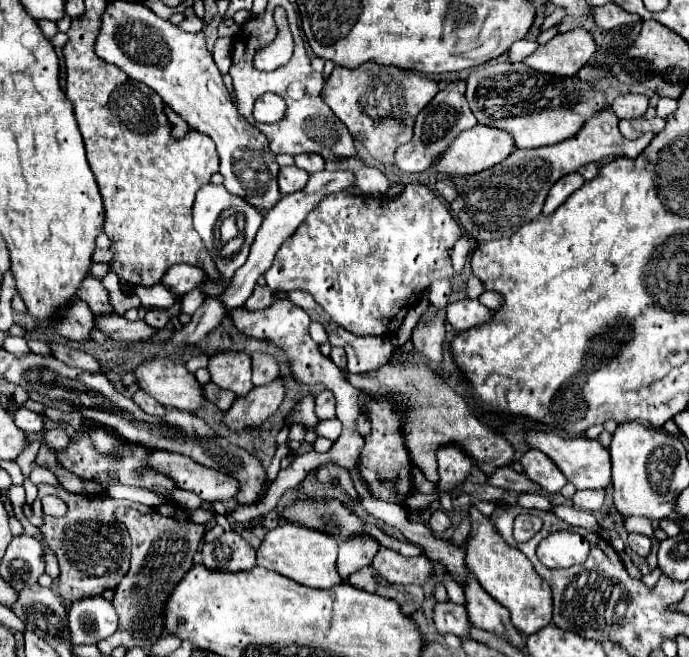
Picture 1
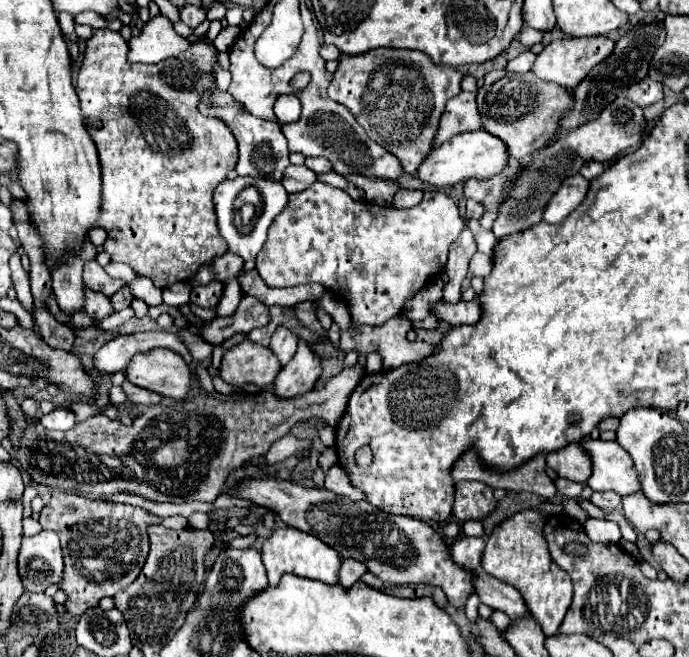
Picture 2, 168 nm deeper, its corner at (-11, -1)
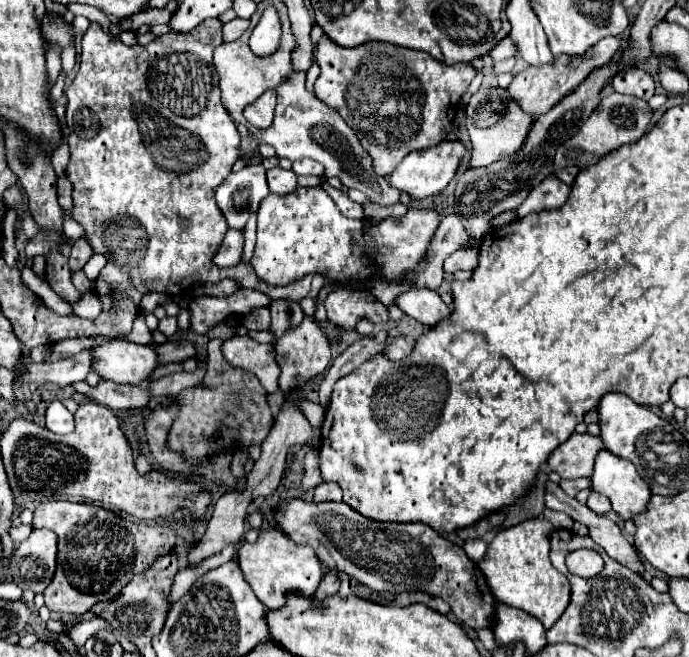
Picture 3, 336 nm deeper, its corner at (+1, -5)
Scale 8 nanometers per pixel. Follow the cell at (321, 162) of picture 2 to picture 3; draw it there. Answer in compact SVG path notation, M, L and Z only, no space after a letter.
M298 159L298 161L294 161L292 171L296 175L318 175L320 177L324 173L324 167L314 159Z

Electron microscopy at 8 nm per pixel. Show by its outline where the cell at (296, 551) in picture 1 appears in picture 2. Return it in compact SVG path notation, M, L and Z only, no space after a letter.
M282 527L276 529L262 545L262 561L264 567L268 571L268 581L272 585L276 585L282 577L282 573L294 573L298 577L306 577L306 579L320 579L326 585L336 585L338 583L338 571L342 565L342 557L338 557L338 553L328 547L324 541L316 539L310 533L304 533L300 529L294 527Z

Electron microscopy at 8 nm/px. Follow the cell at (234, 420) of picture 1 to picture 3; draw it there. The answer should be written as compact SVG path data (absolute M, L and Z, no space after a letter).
M304 317L296 327L290 327L280 341L276 341L276 359L280 363L280 389L288 391L292 387L304 387L314 375L320 375L330 363L330 341L314 317Z

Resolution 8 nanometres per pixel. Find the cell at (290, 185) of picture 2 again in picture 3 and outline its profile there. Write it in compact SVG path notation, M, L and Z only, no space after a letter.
M274 167L268 171L268 187L272 193L278 193L278 195L290 193L292 189L296 189L296 175L282 167Z

